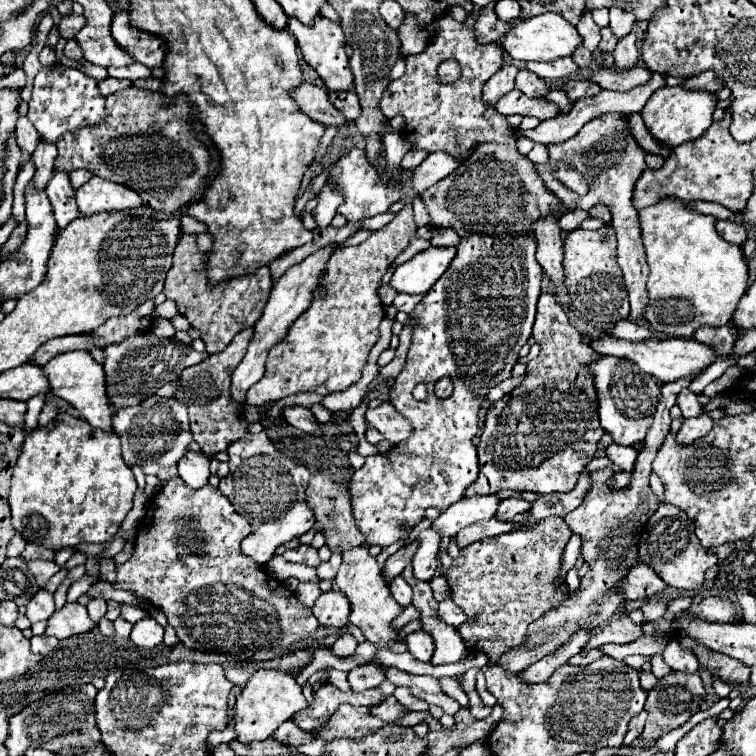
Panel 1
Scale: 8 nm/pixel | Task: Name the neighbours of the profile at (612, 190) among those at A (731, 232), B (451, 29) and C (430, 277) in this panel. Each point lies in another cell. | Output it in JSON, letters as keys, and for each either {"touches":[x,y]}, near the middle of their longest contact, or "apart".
{"A":"apart","B":{"touches":[549,189]},"C":"apart"}

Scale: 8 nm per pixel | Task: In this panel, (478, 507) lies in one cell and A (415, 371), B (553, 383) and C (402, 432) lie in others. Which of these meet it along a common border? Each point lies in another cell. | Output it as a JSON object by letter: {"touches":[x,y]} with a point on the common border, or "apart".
{"A":{"touches":[451,504]},"B":{"touches":[479,495]},"C":"apart"}

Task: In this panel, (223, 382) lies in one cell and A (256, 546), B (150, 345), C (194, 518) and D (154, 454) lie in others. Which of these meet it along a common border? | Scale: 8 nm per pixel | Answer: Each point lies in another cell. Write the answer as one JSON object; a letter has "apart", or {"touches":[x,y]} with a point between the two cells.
{"A":{"touches":[235,440]},"B":{"touches":[190,365]},"C":"apart","D":{"touches":[187,414]}}

